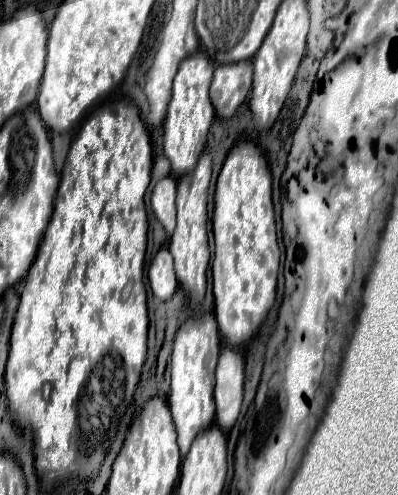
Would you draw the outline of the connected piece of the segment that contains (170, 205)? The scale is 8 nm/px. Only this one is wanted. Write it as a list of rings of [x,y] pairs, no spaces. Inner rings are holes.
[[[165,177],[151,193],[151,209],[167,235],[171,235],[175,229],[175,187],[177,181],[173,177]]]

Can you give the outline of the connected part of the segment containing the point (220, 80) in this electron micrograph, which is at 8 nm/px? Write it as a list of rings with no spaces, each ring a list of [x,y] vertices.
[[[251,61],[219,65],[213,73],[213,83],[209,91],[215,113],[219,117],[229,119],[251,91],[251,81],[253,81]]]

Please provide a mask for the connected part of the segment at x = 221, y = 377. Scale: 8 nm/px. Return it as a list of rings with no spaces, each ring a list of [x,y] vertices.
[[[223,345],[215,373],[215,421],[223,431],[229,431],[239,417],[243,401],[243,367],[243,355],[235,347]]]

